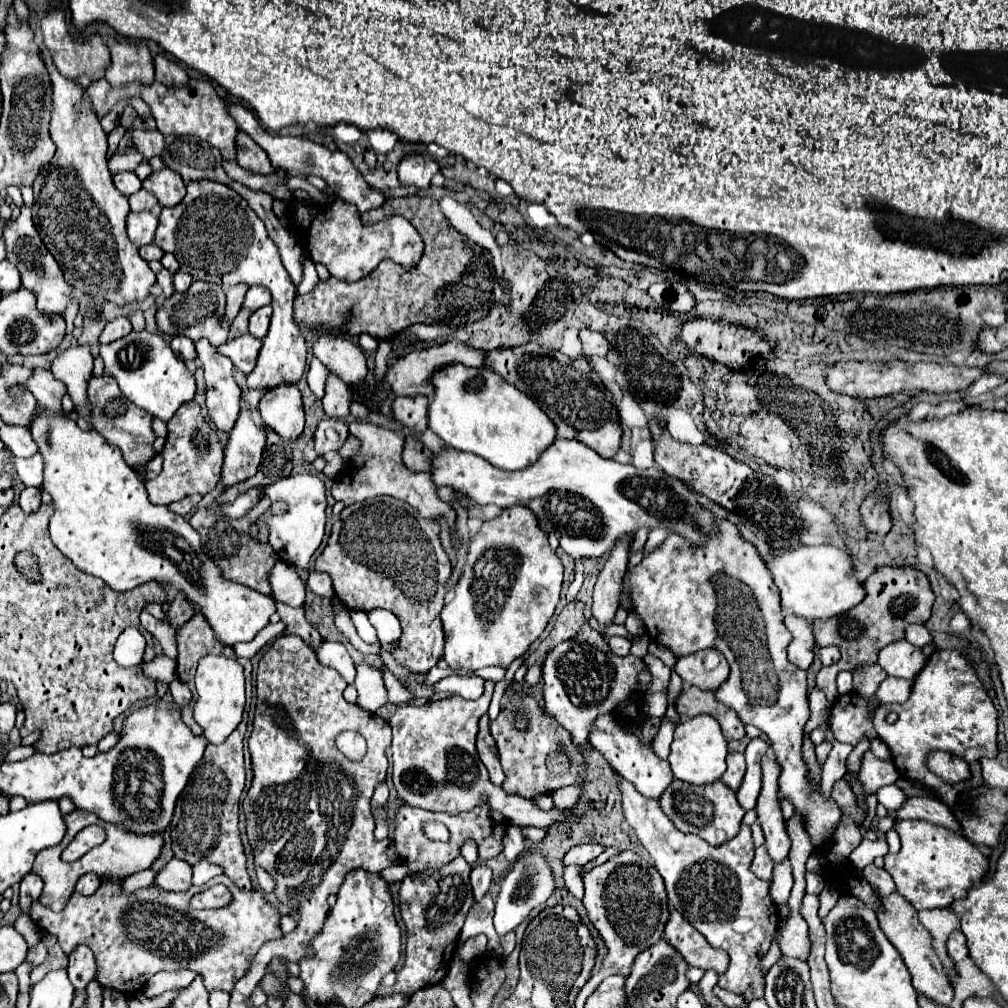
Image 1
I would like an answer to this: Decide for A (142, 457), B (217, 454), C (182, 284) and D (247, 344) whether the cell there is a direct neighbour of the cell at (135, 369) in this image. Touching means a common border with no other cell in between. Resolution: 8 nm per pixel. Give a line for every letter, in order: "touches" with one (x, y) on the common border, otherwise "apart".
A: touches (126, 396)
B: touches (177, 410)
C: apart
D: apart

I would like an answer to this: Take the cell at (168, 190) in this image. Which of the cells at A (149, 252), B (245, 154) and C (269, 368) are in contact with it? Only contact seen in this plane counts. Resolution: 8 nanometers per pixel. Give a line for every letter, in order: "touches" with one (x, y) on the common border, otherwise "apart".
A: apart
B: apart
C: touches (181, 199)

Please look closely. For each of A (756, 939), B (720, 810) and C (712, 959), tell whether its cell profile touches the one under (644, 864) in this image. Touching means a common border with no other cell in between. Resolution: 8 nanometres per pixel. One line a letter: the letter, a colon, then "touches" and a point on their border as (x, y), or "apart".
A: touches (663, 879)
B: apart
C: touches (665, 923)

